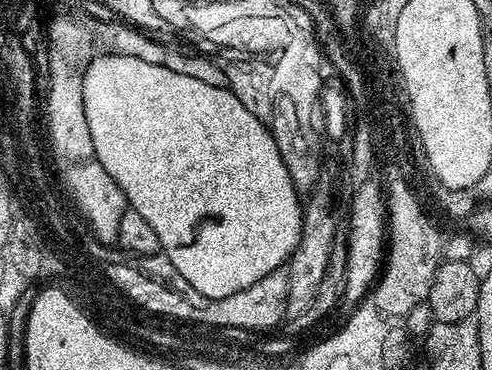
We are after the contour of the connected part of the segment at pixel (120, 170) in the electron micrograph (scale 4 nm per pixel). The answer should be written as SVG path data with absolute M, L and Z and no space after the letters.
M98 55L84 71L81 97L86 113L86 125L90 125L90 137L93 139L97 162L122 189L127 199L127 206L140 213L146 225L154 229L162 251L171 263L171 270L181 274L190 285L198 289L198 292L210 300L230 297L230 293L238 293L254 285L254 281L266 277L271 271L281 270L292 258L293 251L301 241L300 230L304 220L301 196L290 179L286 165L283 164L271 130L265 126L261 118L252 115L244 104L238 101L238 97L232 90L228 87L206 85L205 82L196 81L193 77L171 72L160 64L150 64L138 57Z

